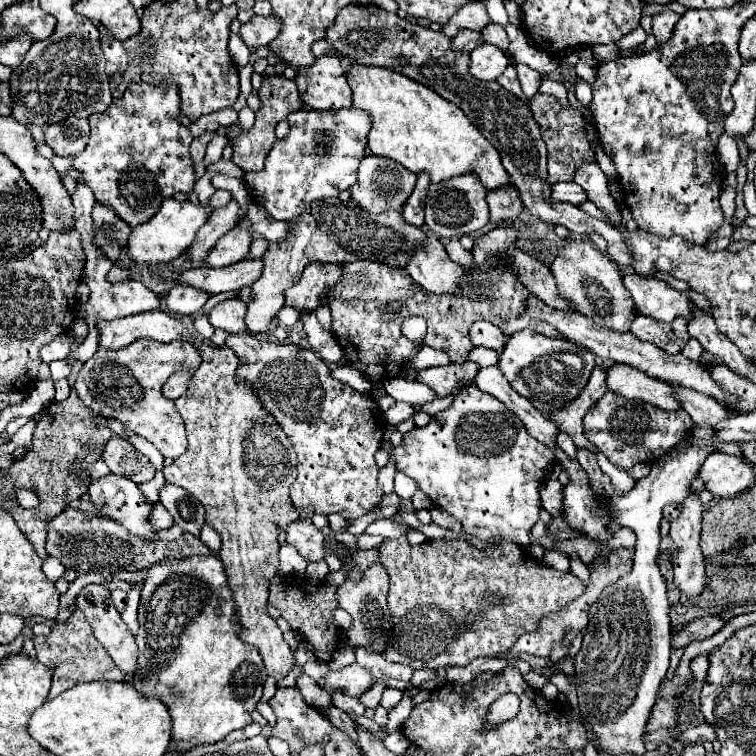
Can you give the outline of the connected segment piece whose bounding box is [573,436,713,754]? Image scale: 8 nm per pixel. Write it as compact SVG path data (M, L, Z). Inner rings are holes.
M693 436L679 442L677 448L673 448L665 458L657 460L651 468L651 474L637 480L635 488L627 492L625 496L613 496L609 500L609 514L611 520L619 526L631 528L637 536L635 544L635 556L633 556L633 568L629 574L619 578L615 584L607 586L597 602L589 608L589 624L583 634L583 646L579 654L575 656L575 674L573 682L577 686L579 696L579 710L583 718L593 726L593 732L597 734L597 740L601 748L605 748L611 754L643 754L643 732L645 722L649 720L651 708L655 704L657 690L661 680L667 674L669 668L669 656L671 656L671 628L669 628L669 600L667 600L667 582L659 570L657 556L659 556L659 520L665 504L681 504L685 494L689 492L691 480L703 466L707 454L713 452L713 442L703 442Z

